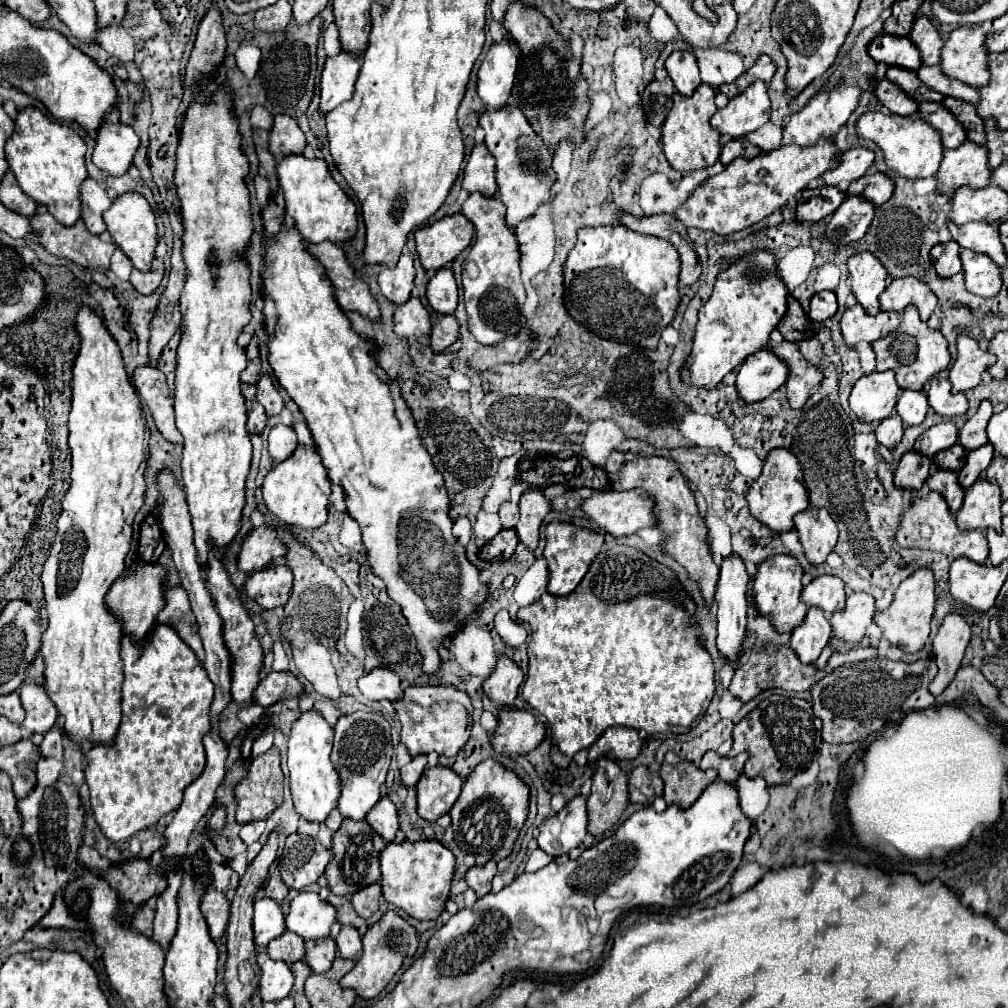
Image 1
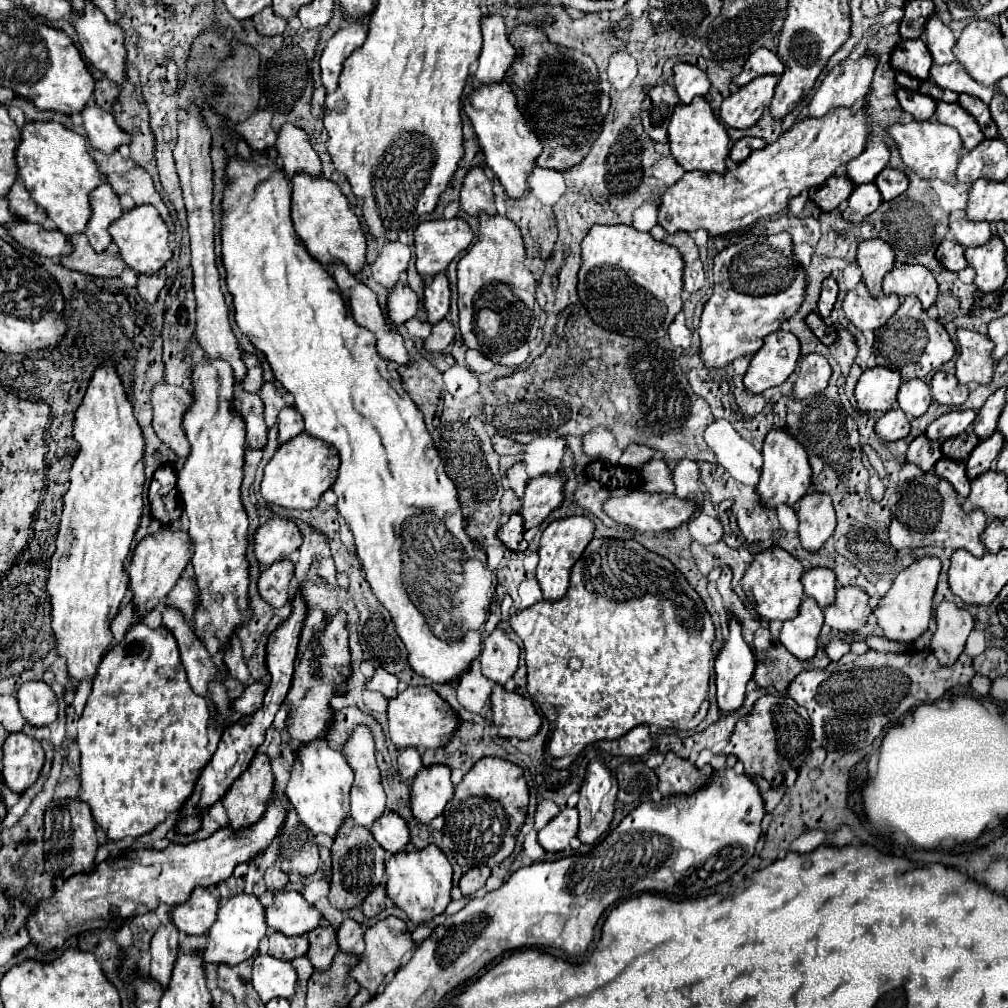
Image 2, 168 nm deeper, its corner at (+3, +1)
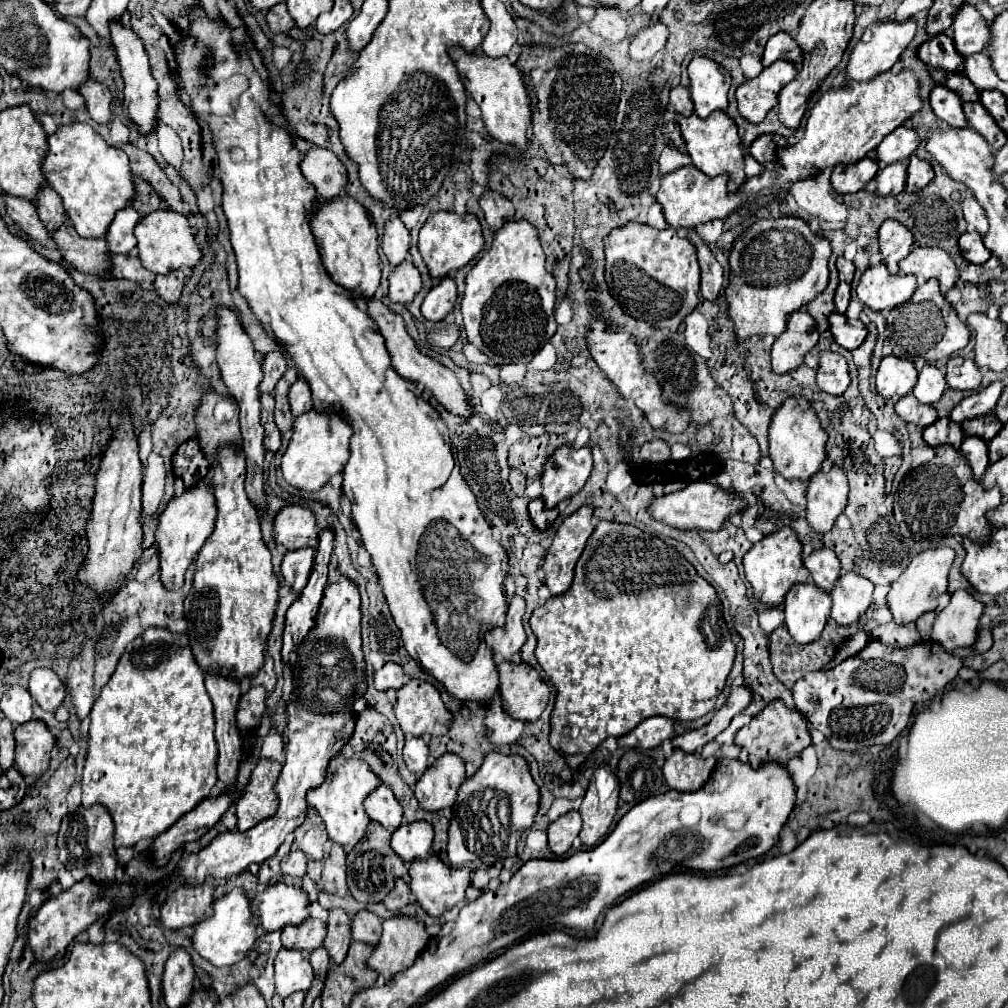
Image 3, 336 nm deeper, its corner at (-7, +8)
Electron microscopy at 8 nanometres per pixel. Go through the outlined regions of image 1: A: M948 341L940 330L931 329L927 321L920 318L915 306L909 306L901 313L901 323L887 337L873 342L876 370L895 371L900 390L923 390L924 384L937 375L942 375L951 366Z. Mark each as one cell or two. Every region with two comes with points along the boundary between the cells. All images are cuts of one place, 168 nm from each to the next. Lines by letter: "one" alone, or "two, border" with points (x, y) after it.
A: one

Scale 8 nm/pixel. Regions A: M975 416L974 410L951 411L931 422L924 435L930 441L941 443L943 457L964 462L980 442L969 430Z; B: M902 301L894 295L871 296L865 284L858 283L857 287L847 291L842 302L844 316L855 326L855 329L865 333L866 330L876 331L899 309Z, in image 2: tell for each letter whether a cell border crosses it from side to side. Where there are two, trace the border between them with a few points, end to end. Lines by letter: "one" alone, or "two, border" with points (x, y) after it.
A: two, border (968, 430), (951, 436), (942, 443)
B: one

